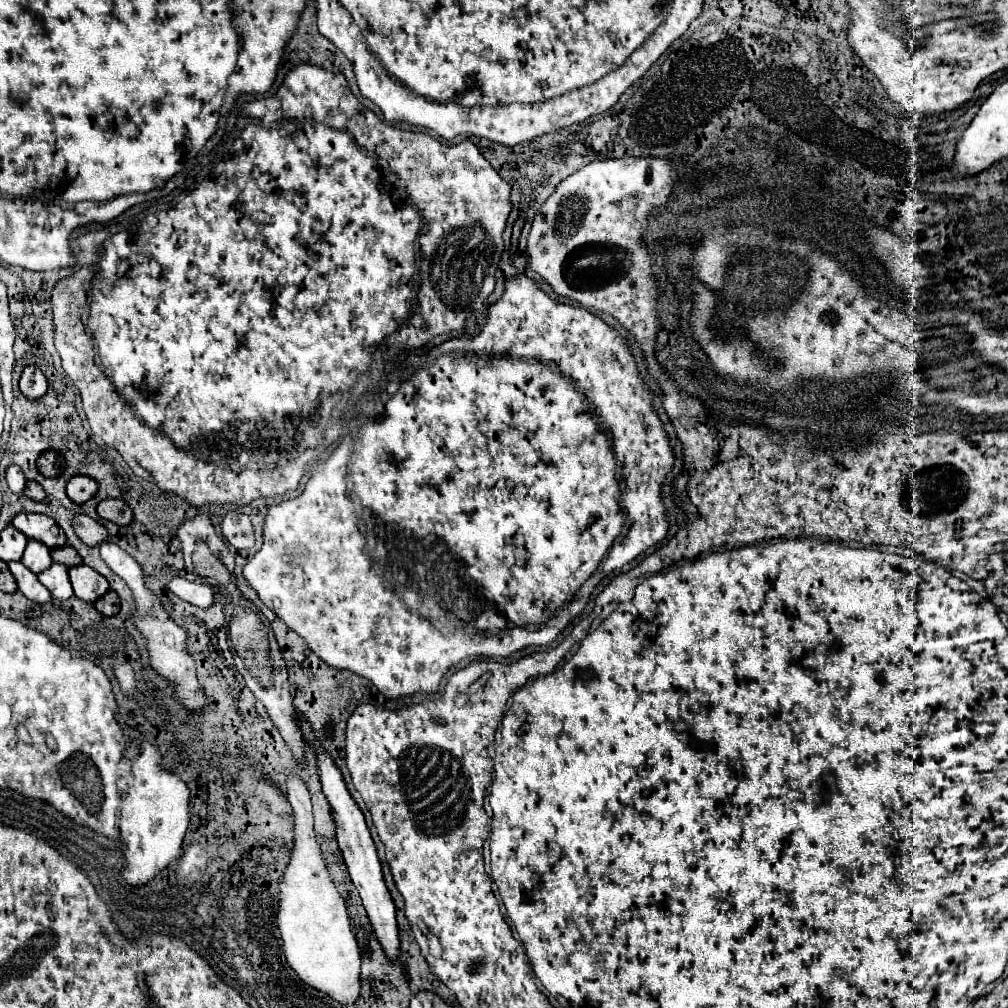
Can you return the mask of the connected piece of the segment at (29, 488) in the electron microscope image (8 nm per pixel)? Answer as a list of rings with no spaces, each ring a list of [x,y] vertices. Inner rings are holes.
[[[28,481],[26,487],[24,487],[24,495],[30,497],[30,499],[34,499],[34,501],[42,501],[46,493],[44,493],[44,489],[42,489],[40,483],[36,483],[36,481]]]

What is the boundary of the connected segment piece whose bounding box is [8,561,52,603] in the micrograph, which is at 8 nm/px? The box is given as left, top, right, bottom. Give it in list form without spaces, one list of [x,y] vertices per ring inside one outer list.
[[[14,561],[14,563],[8,563],[16,583],[18,583],[18,591],[22,591],[28,599],[36,601],[36,603],[48,603],[48,599],[52,599],[50,591],[38,581],[38,577],[28,569],[24,567],[20,561]]]

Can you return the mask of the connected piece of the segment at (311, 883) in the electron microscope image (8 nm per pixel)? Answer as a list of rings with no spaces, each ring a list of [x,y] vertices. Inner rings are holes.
[[[288,775],[286,797],[294,811],[294,847],[278,881],[280,903],[276,923],[282,935],[282,949],[288,965],[312,989],[332,997],[342,1005],[350,1005],[360,997],[360,949],[350,927],[346,903],[340,897],[314,837],[312,803],[306,783]]]

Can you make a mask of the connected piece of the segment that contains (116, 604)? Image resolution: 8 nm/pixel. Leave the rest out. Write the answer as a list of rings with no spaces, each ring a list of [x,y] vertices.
[[[110,589],[106,595],[102,595],[102,597],[94,603],[94,607],[96,607],[102,615],[116,615],[116,613],[120,611],[120,599],[118,599],[118,595]]]

